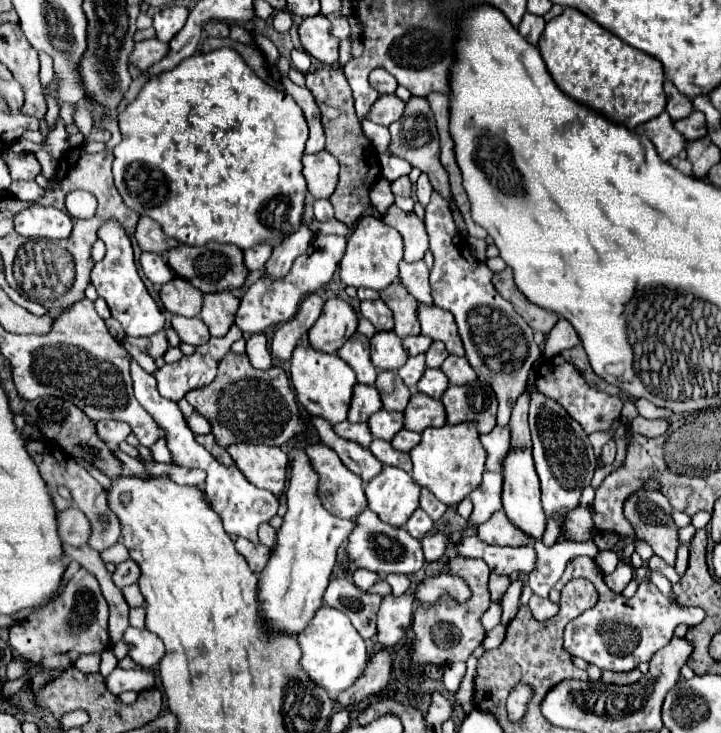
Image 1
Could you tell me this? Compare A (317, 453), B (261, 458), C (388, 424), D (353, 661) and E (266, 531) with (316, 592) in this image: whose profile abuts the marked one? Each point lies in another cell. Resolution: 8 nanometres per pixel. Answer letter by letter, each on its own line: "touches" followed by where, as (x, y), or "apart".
A: touches (317, 492)
B: touches (288, 474)
C: apart
D: touches (309, 620)
E: touches (276, 541)

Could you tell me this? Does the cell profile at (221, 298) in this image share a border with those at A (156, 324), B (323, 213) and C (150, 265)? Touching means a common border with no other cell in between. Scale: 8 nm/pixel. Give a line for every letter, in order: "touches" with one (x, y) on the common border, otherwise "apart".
A: apart
B: apart
C: apart

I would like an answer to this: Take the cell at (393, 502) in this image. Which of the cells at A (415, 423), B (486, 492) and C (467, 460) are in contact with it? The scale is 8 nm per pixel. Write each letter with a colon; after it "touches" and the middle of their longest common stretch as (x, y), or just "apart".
A: apart
B: apart
C: touches (414, 481)

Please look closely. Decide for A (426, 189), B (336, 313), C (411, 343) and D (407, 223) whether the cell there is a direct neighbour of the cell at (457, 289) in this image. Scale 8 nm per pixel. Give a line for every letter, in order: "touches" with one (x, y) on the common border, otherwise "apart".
A: touches (429, 200)
B: apart
C: apart
D: touches (426, 232)

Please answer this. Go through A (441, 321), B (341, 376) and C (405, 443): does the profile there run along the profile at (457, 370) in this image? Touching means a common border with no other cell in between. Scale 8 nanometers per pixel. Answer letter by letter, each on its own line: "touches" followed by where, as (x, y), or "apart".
A: touches (456, 355)
B: apart
C: apart

